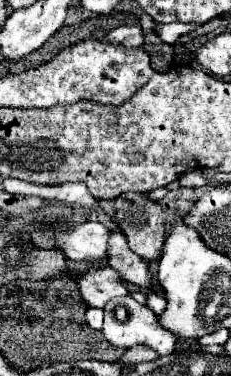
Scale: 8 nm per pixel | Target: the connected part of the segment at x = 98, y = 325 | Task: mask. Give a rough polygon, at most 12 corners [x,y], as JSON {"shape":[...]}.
{"shape":[[88,308],[86,322],[102,330],[104,310]]}

